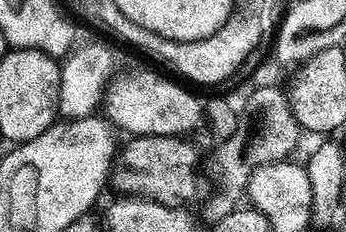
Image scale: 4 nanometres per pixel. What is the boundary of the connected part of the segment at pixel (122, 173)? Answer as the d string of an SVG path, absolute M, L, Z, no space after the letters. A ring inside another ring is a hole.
M143 134L128 139L129 144L124 145L120 153L119 165L115 170L115 182L125 194L152 198L155 202L161 202L164 206L174 208L192 207L192 202L205 190L205 182L201 179L201 158L197 150L192 146L190 139L185 136L155 136L154 134Z

